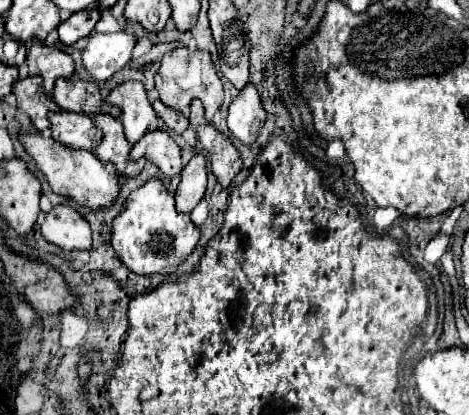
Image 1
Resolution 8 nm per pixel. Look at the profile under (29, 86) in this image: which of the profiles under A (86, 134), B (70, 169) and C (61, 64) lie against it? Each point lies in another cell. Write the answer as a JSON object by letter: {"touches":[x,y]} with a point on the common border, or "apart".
{"A":{"touches":[49,120]},"B":{"touches":[39,131]},"C":{"touches":[42,84]}}

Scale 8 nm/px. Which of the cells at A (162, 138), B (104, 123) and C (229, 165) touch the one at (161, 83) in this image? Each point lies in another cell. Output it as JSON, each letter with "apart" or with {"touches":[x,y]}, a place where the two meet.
{"A":"apart","B":"apart","C":{"touches":[203,109]}}

